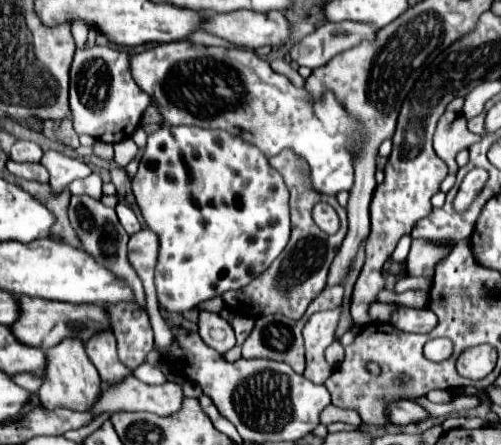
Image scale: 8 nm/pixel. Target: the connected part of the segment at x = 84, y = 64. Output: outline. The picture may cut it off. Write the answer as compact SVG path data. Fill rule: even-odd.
M107 46L77 50L69 74L69 106L75 132L89 134L107 144L131 138L141 122L145 108L151 104L151 98L131 78L129 54Z

